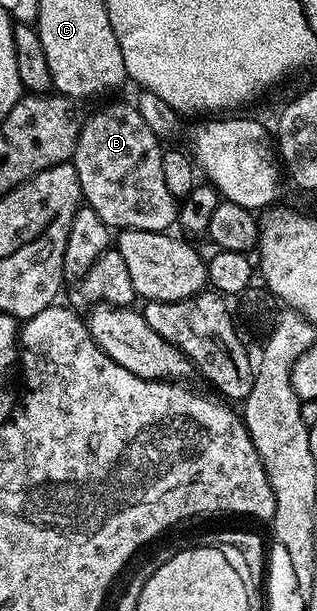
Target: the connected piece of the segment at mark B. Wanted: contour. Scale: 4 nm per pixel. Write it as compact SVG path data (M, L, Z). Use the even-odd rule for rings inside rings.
M116 102L108 106L102 107L100 110L96 111L92 116L85 117L85 120L81 123L81 128L78 136L78 142L75 144L75 154L72 159L72 163L75 166L75 172L78 174L80 193L83 201L95 210L95 213L102 218L105 225L113 230L119 230L122 228L126 229L138 229L138 230L150 230L151 232L163 232L169 231L171 225L173 226L177 223L179 217L179 205L177 197L170 194L170 190L166 187L166 182L163 181L163 171L162 171L162 156L164 153L163 147L160 148L162 144L161 139L156 133L153 132L152 128L148 126L142 114L139 112L138 108L131 103L126 104L124 102Z

